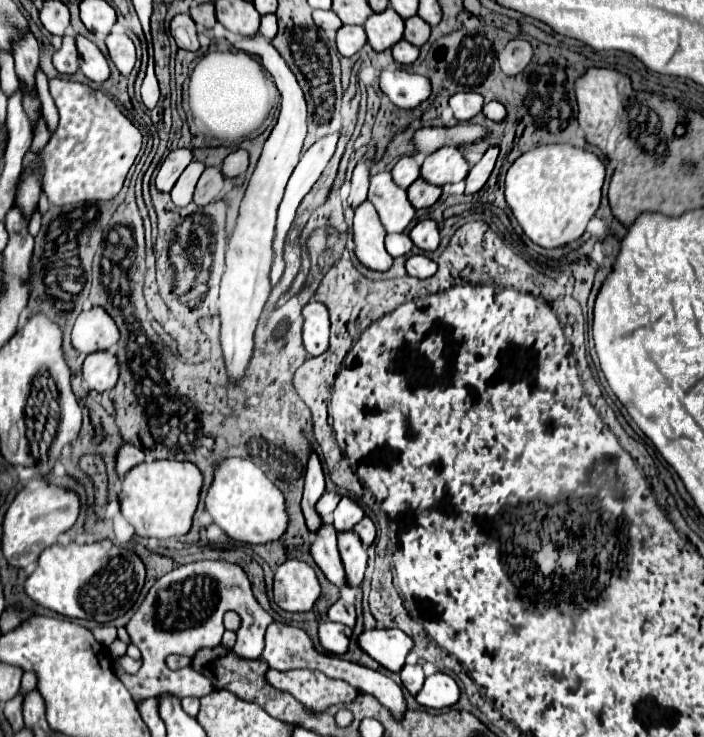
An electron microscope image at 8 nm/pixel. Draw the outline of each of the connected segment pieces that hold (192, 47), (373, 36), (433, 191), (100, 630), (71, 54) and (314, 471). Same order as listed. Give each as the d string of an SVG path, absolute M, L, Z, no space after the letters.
M190 14L174 16L174 20L170 24L170 32L172 32L178 48L184 48L184 50L190 50L190 52L196 52L200 48L196 24L194 24Z
M386 8L384 12L372 14L366 20L364 30L368 34L368 44L374 50L382 52L382 50L392 48L396 42L402 40L404 18L400 18L400 14L394 8Z
M418 178L408 188L408 198L414 208L430 208L442 194L440 186L430 186L424 178Z
M98 626L92 632L94 632L96 640L102 642L104 646L110 646L110 642L116 638L116 628L112 628L112 626Z
M66 34L66 38L62 42L62 48L54 54L52 62L54 62L54 66L60 74L74 74L80 68L78 60L80 58L78 58L78 48L74 46L74 36Z
M312 452L310 462L308 462L306 484L304 484L304 498L302 498L302 512L304 512L306 524L312 532L318 530L318 526L322 526L322 518L318 518L318 514L314 510L322 492L324 492L324 472L322 472L318 456Z

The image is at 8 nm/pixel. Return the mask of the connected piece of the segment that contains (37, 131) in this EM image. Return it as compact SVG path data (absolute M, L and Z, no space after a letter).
M40 110L40 114L38 114L38 128L34 128L34 140L32 142L36 142L36 146L30 146L30 150L36 154L36 152L40 152L44 146L46 146L46 142L48 142L48 138L50 138L50 130L48 130L48 124L46 124L46 120L44 120L44 116L42 116L42 110Z

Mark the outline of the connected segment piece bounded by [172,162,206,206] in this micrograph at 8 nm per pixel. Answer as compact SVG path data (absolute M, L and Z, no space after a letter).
M192 162L182 172L182 178L178 178L178 182L174 184L174 190L172 190L172 202L176 206L188 206L192 202L192 194L194 194L196 182L198 182L200 174L204 172L204 168L206 166L202 162Z

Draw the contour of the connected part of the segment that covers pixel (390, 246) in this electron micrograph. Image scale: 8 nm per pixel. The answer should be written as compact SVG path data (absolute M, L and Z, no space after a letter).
M400 232L400 234L388 234L386 236L386 250L394 256L394 258L398 258L398 256L404 256L404 254L408 254L410 250L412 250L412 242L410 242L410 236L408 236L408 232Z

